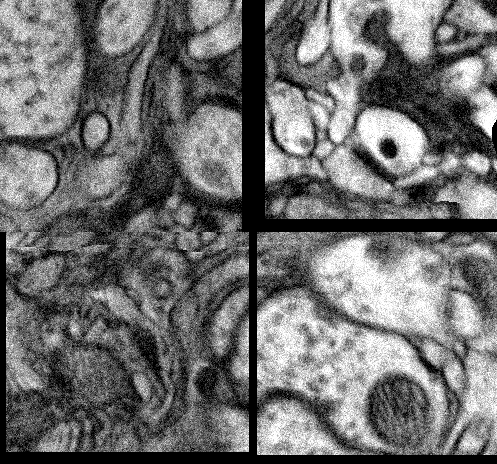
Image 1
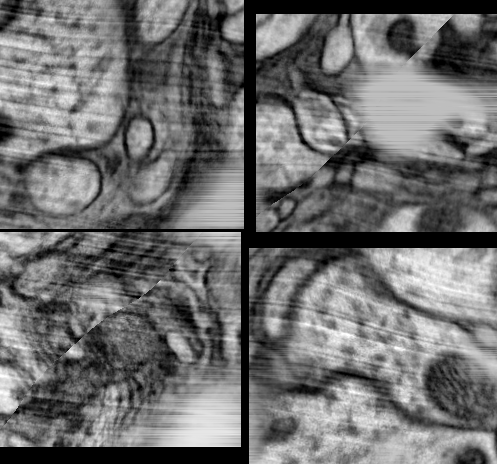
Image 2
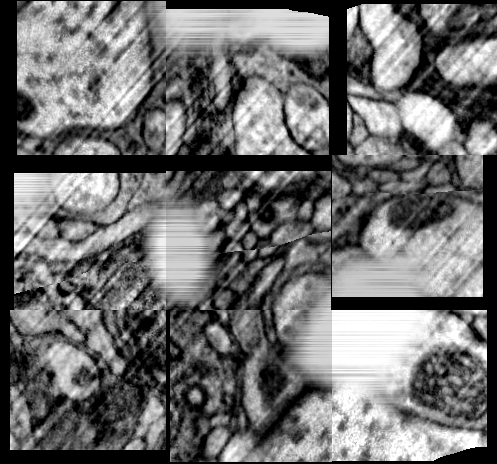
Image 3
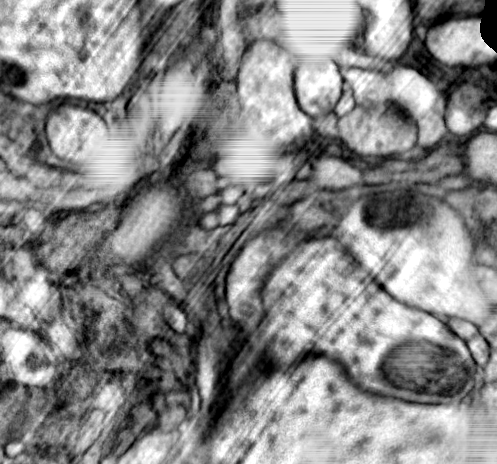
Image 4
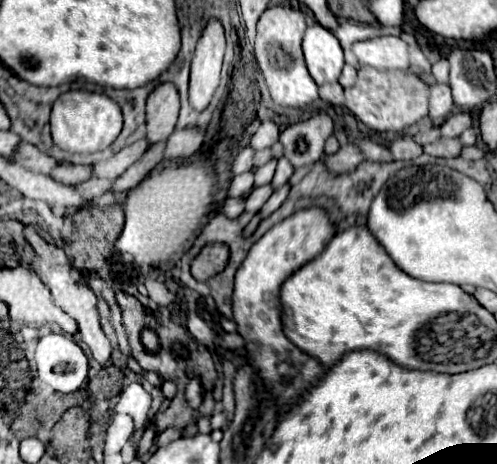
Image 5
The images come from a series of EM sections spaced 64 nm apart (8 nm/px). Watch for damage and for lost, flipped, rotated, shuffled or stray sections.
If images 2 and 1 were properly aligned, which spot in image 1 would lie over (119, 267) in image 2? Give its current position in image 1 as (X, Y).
(121, 269)

